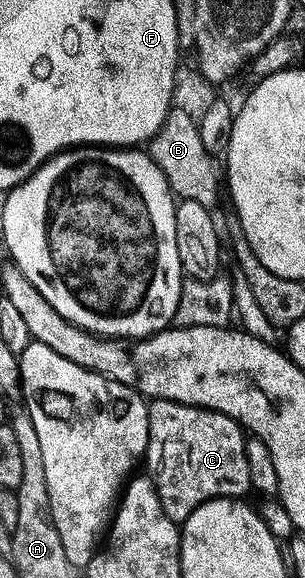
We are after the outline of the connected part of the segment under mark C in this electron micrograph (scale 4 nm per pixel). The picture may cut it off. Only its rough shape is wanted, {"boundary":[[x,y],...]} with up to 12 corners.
{"boundary":[[149,405],[145,469],[169,519],[252,492],[248,434]]}

